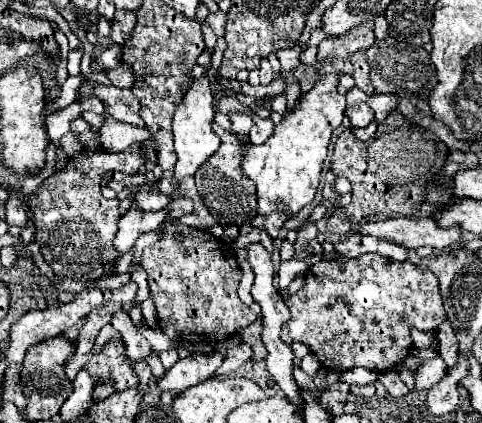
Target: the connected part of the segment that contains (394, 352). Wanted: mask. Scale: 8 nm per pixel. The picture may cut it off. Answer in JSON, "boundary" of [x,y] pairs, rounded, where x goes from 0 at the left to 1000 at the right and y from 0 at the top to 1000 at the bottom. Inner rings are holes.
{"boundary":[[[788,598],[739,612],[697,612],[647,626],[631,678],[585,702],[606,749],[585,773],[581,801],[598,816],[627,806],[680,877],[759,868],[805,877],[830,863],[855,820],[851,778],[900,783],[925,754],[905,650],[859,622],[830,622]]]}

